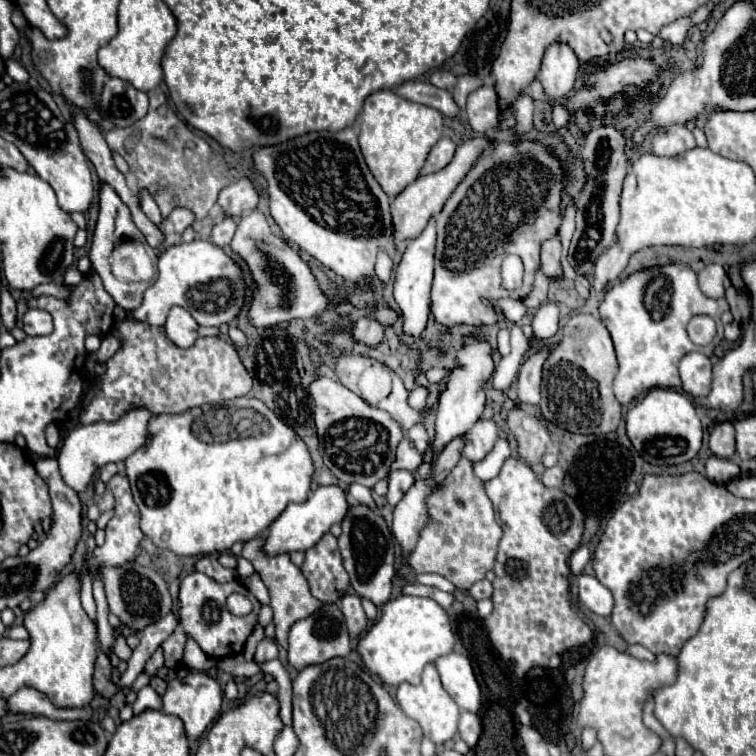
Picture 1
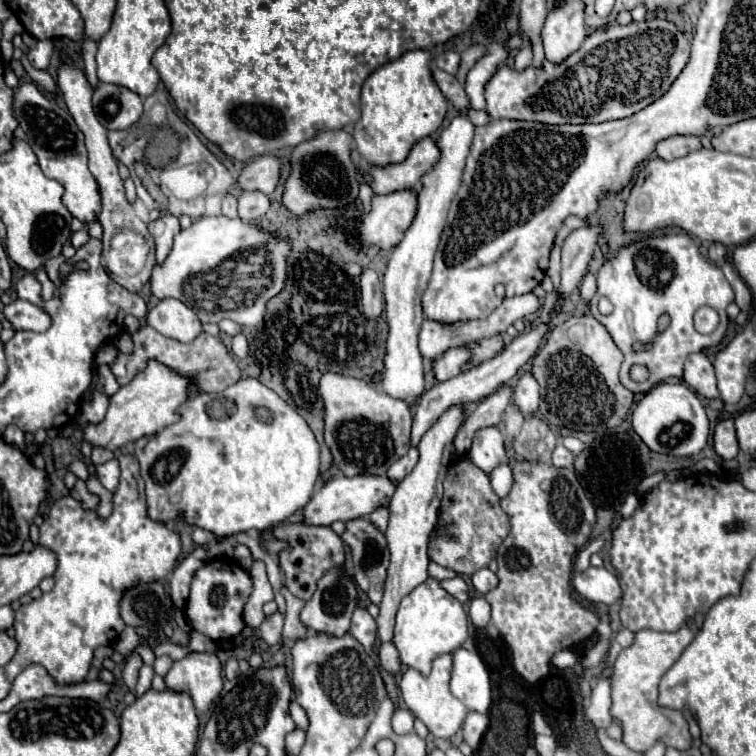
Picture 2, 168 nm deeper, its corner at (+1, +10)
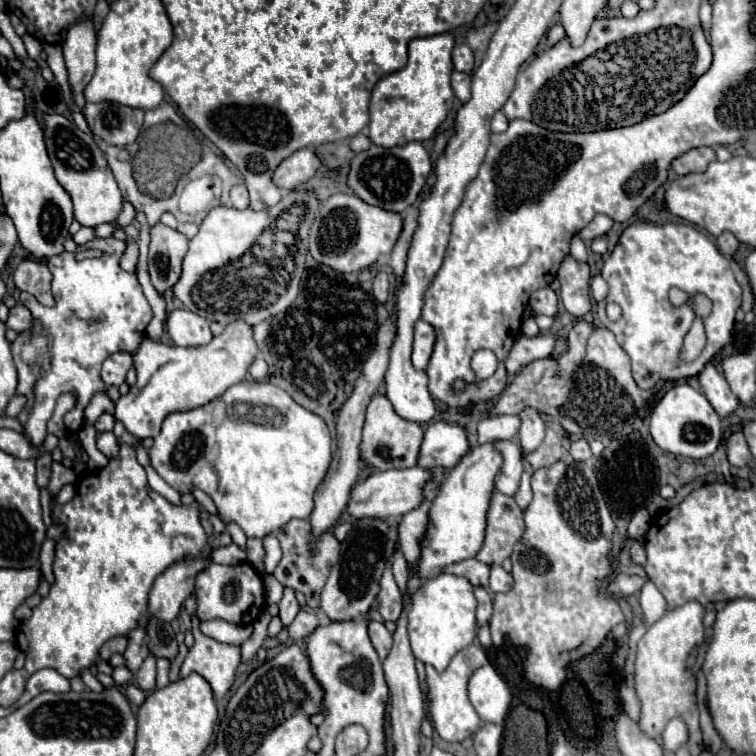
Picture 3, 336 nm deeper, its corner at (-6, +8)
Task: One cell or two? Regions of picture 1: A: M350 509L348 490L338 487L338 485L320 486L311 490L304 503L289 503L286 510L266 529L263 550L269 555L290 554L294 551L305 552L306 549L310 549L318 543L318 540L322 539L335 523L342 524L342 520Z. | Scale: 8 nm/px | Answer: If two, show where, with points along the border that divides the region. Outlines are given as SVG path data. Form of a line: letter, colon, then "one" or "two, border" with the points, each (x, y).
A: one

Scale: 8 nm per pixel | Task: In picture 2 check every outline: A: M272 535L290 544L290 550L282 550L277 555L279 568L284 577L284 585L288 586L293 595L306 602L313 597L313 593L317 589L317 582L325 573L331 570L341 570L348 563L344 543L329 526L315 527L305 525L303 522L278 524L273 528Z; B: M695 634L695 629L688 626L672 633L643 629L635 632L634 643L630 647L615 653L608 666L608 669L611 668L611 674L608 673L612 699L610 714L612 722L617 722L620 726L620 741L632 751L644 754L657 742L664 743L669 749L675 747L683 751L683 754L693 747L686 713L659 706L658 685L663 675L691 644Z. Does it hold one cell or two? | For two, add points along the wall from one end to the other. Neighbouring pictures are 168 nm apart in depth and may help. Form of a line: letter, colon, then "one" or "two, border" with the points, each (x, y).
A: one
B: one

